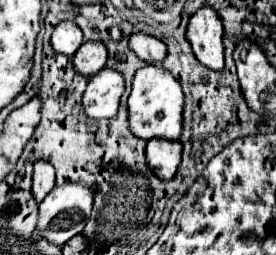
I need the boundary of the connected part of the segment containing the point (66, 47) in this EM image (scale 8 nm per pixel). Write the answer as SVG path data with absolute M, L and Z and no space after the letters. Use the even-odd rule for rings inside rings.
M60 22L52 32L52 48L58 54L72 56L84 42L82 30L74 22Z

